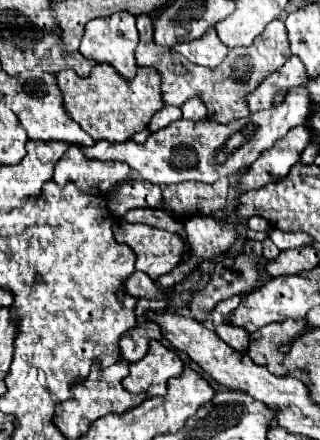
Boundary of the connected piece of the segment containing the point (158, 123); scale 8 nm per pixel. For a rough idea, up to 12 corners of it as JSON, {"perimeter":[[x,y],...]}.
{"perimeter":[[165,106],[155,112],[149,132],[165,128],[181,118],[181,110]]}

